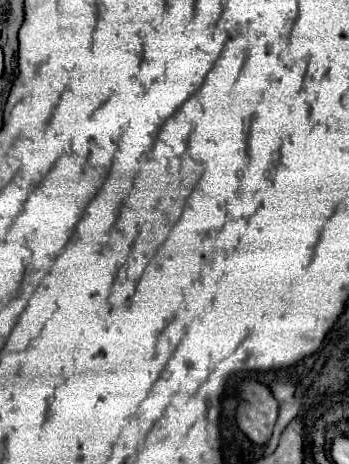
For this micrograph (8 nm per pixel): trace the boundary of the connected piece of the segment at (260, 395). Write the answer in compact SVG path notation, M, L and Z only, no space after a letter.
M245 380L239 390L241 404L237 408L237 424L259 446L265 446L273 434L277 422L279 402L273 398L265 384Z

